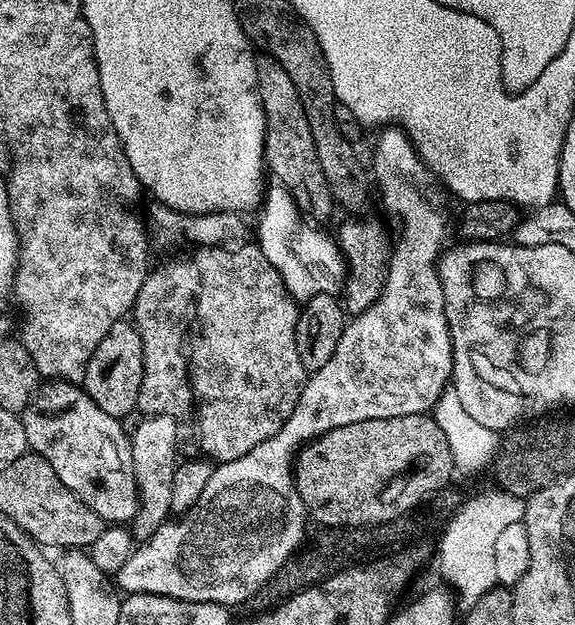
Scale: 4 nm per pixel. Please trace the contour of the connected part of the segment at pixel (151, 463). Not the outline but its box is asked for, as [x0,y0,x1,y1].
[130,415,178,539]

